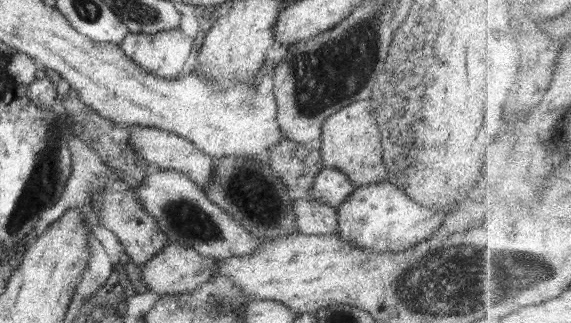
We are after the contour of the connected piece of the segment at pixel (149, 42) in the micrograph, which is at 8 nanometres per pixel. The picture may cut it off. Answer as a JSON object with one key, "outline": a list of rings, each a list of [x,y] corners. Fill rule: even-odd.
{"outline":[[[181,29],[156,34],[129,33],[120,43],[124,54],[142,70],[166,79],[182,75],[192,45],[194,37]]]}

